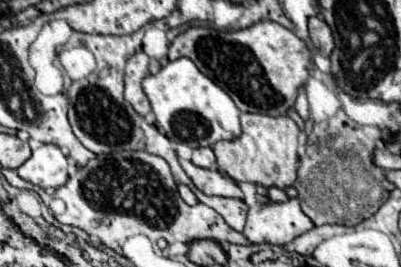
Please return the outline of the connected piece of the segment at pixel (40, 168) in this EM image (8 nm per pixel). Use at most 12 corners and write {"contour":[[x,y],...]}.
{"contour":[[40,144],[16,170],[20,178],[58,188],[68,160],[54,144]]}

